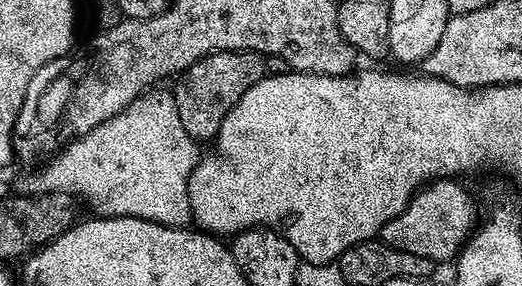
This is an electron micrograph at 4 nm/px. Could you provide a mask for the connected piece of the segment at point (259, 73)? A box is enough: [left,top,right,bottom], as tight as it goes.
[173,51,266,141]

